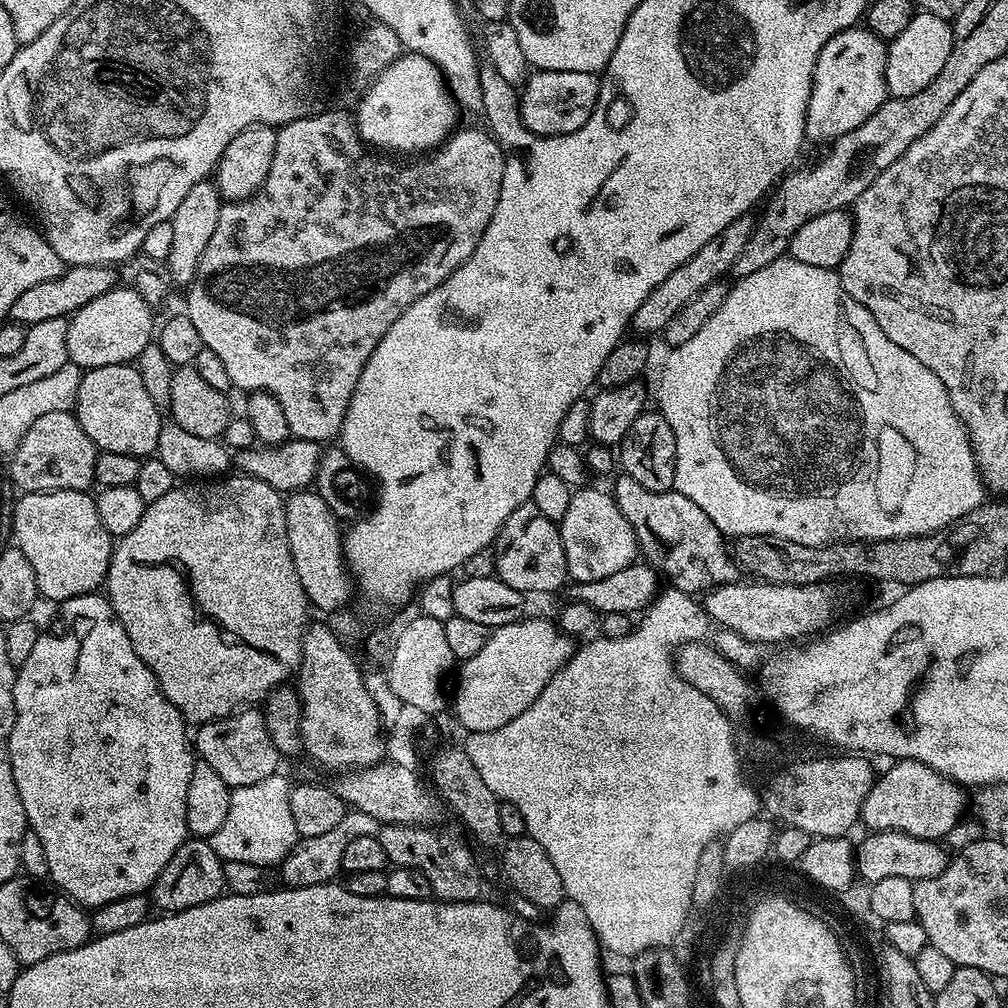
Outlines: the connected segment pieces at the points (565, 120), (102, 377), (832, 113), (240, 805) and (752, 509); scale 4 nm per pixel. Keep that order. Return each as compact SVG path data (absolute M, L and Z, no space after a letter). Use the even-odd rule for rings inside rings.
M539 70L531 73L528 85L522 88L522 115L524 125L536 136L561 136L578 130L590 118L598 102L601 77L594 72L570 70Z
M132 364L87 369L80 377L74 415L100 452L148 458L162 443L156 400L143 374Z
M867 26L847 28L822 46L812 75L812 93L804 115L804 134L809 141L831 142L842 134L850 134L870 114L889 99L886 86L888 44L874 35Z
M283 774L262 778L262 782L254 782L254 786L233 788L231 793L226 819L210 838L212 847L223 861L279 865L298 839L294 817L290 814L290 783L287 778Z
M781 258L770 262L770 266L762 266L762 270L754 270L754 274L739 277L735 283L729 287L722 306L718 306L706 326L702 326L694 338L667 353L669 356L660 372L658 404L658 411L670 422L670 430L674 430L675 491L702 506L706 518L710 518L720 532L732 538L777 536L799 544L818 545L846 540L895 540L902 536L929 536L981 504L986 488L976 466L968 431L952 408L946 386L942 386L938 374L926 370L910 350L902 350L902 346L890 342L890 338L882 334L882 326L874 322L874 314L870 314L862 302L846 294L839 271Z

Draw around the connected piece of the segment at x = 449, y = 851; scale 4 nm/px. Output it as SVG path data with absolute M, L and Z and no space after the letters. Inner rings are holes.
M385 824L378 835L382 850L386 850L389 865L397 868L417 868L426 878L430 878L432 895L435 899L448 903L481 899L480 868L472 857L472 852L456 836L448 832L435 832L429 826L405 826Z

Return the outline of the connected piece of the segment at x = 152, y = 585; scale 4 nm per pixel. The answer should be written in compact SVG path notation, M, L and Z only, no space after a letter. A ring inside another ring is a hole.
M243 474L225 475L223 478L213 479L211 482L188 482L183 486L177 486L170 490L170 494L162 494L162 498L158 498L158 502L147 505L142 514L142 522L138 522L138 526L134 526L134 530L130 530L130 534L119 537L115 541L112 549L112 557L108 563L108 575L106 577L106 599L112 605L114 614L118 618L118 622L122 622L122 630L126 630L126 638L130 638L130 646L134 646L134 650L138 654L138 658L142 658L142 662L146 662L146 666L154 674L154 678L158 682L158 686L166 694L166 698L170 698L170 702L177 710L184 715L185 721L189 725L199 726L208 724L212 720L221 720L224 716L231 716L241 706L252 706L257 702L263 701L268 693L274 689L281 687L285 683L284 680L288 675L295 673L300 666L300 643L304 637L304 629L309 623L310 605L308 603L308 595L302 590L302 582L298 582L298 570L294 570L294 562L290 558L290 546L286 538L286 518L284 517L284 502L285 497L281 493L276 492L270 486L266 486L266 482L262 482L253 476Z

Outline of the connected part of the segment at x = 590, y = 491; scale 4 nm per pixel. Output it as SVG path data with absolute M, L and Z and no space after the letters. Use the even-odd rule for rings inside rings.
M580 486L573 491L570 507L558 524L562 546L566 550L568 575L576 584L610 578L610 574L633 564L638 556L636 535L622 510L618 510L615 495L608 493L607 496L596 488L588 487Z

